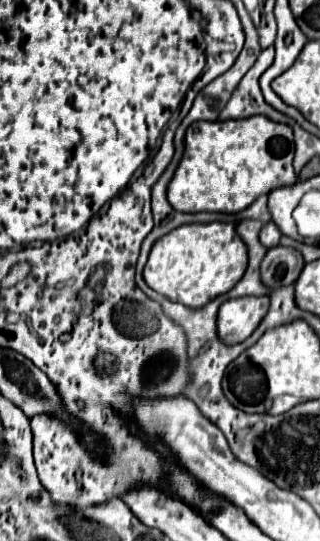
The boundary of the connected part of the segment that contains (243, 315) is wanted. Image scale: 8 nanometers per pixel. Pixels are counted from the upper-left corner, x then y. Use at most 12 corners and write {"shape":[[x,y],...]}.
{"shape":[[269,297],[229,299],[217,313],[227,345],[245,341],[269,309]]}

